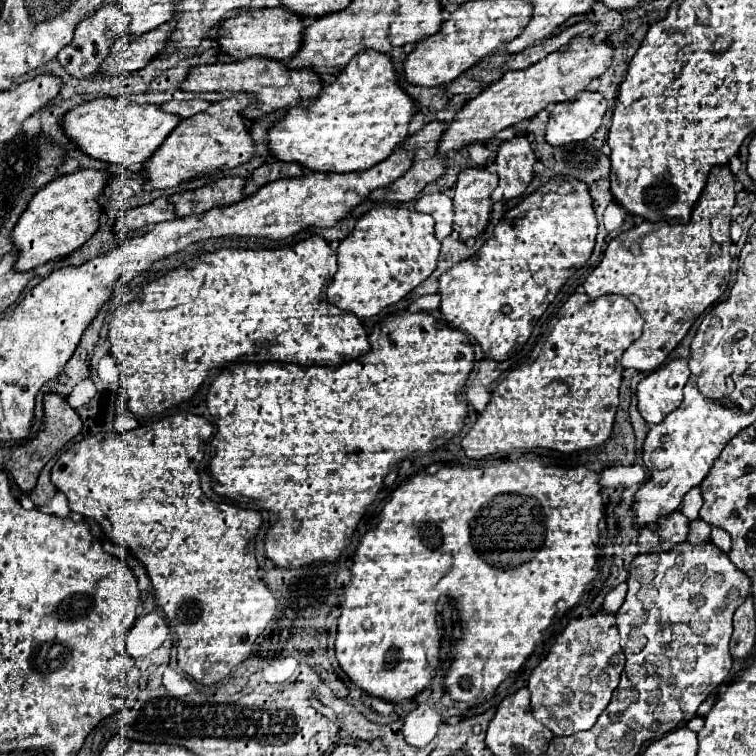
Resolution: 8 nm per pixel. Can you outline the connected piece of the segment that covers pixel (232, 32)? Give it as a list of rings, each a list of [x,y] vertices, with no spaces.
[[[285,7],[253,9],[253,11],[243,11],[221,23],[219,47],[223,53],[231,55],[235,61],[247,59],[247,57],[267,57],[267,59],[285,63],[299,51],[301,33],[303,33],[303,23],[289,9]]]

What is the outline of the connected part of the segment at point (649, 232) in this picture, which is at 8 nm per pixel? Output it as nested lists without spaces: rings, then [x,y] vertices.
[[[713,167],[707,177],[707,185],[701,191],[701,197],[691,213],[689,223],[649,223],[644,220],[641,225],[617,235],[611,239],[611,243],[605,249],[603,261],[599,267],[593,269],[593,273],[585,279],[583,287],[585,293],[591,299],[599,299],[603,295],[623,295],[627,297],[637,311],[645,319],[645,331],[643,335],[631,343],[631,347],[623,353],[621,365],[633,367],[637,371],[655,371],[663,365],[663,361],[669,357],[669,353],[679,345],[679,341],[687,335],[693,321],[709,307],[713,305],[727,289],[729,275],[731,275],[731,261],[733,257],[729,253],[731,249],[731,237],[729,237],[729,225],[731,225],[731,210],[735,205],[735,177],[729,171],[729,167]]]

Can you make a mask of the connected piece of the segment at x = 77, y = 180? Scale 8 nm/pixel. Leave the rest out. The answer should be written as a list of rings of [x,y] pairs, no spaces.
[[[79,169],[71,175],[57,177],[55,181],[39,189],[39,193],[35,193],[31,205],[27,205],[27,211],[23,211],[23,217],[19,217],[11,233],[11,241],[19,249],[15,269],[31,271],[41,263],[67,257],[83,247],[89,237],[99,229],[101,205],[97,197],[103,193],[107,179],[109,175],[103,171]]]

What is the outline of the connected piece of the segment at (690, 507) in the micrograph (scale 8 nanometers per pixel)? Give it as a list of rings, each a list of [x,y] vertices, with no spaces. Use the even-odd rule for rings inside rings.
[[[691,489],[691,493],[683,499],[683,509],[681,509],[681,513],[683,513],[689,521],[693,521],[693,519],[699,517],[701,503],[703,503],[703,497],[701,497],[699,489]]]

